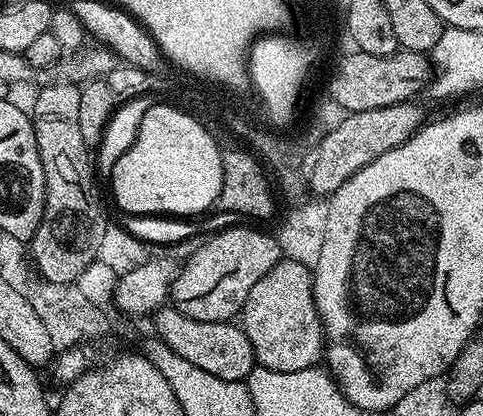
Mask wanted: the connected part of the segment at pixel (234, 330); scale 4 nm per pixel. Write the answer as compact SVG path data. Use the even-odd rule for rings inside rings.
M172 305L158 307L151 322L157 330L156 338L164 341L175 354L223 381L248 380L253 368L258 366L255 349L251 347L251 341L247 339L245 330L236 322L195 321Z

